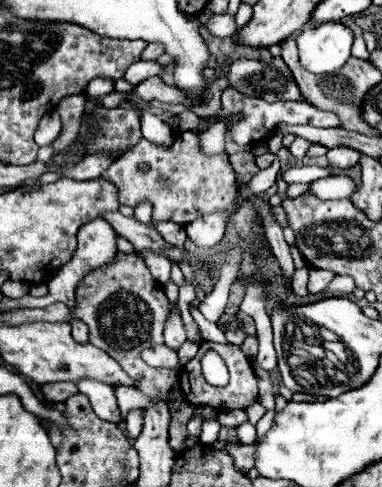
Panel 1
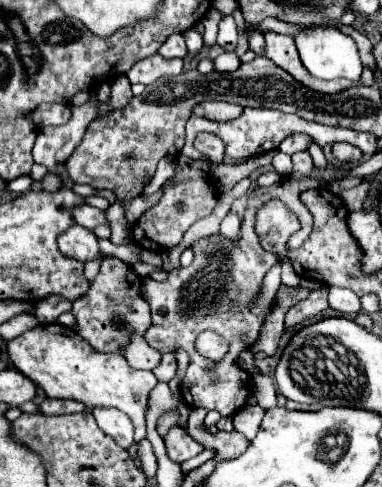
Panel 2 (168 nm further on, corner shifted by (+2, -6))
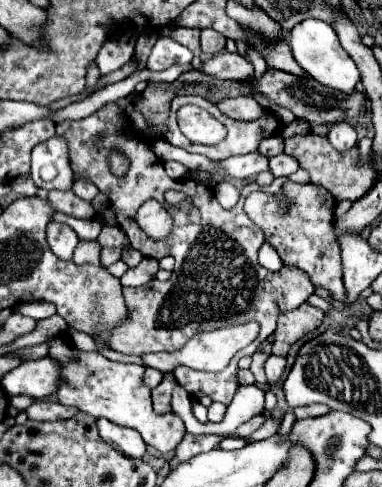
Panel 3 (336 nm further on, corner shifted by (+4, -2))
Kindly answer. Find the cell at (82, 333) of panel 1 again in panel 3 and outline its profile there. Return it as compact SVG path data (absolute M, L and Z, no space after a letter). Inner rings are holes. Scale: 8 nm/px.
M62 222L48 224L48 244L50 244L50 250L60 260L66 260L66 262L72 260L74 248L78 242L80 242L78 234L68 224L62 224Z

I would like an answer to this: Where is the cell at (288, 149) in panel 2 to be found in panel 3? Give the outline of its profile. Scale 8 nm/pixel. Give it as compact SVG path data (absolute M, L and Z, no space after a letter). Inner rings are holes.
M280 134L276 136L268 136L260 142L260 148L258 152L262 152L264 156L278 156L284 152L284 138Z

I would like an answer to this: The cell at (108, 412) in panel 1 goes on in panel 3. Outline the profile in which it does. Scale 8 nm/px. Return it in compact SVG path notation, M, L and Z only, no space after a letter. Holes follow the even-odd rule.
M98 420L98 432L100 436L118 452L130 458L142 458L146 452L146 444L142 436L132 428L120 428L118 424L112 424L110 420Z

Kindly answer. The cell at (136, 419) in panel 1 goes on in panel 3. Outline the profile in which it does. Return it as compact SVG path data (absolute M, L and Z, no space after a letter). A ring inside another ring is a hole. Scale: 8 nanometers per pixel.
M56 334L48 338L50 352L48 356L60 364L60 380L58 380L58 402L64 406L76 406L78 410L94 416L108 418L114 424L134 428L142 434L144 442L158 448L162 454L174 452L184 436L184 422L176 414L156 416L152 412L150 388L144 384L144 366L140 364L122 364L112 362L100 352L84 352L74 346L74 342L64 334Z

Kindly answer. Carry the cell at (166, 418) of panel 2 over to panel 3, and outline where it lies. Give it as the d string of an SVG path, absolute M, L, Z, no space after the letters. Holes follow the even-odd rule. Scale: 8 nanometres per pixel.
M170 372L170 374L166 374L164 382L152 390L152 402L154 402L154 412L156 412L156 414L162 416L162 414L172 412L170 400L172 400L172 390L174 390L176 384L178 384L178 382L174 380L174 374Z

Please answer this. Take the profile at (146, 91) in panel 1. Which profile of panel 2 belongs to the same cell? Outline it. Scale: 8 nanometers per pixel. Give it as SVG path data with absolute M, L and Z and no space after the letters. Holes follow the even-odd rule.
M206 102L206 104L198 104L198 108L194 108L194 112L198 112L200 116L206 116L210 120L218 120L218 122L228 122L234 120L242 114L242 106L238 104L228 104L228 102Z

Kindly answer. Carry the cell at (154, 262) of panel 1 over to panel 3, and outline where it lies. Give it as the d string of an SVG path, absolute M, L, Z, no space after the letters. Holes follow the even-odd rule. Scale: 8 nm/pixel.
M56 212L54 216L56 222L64 222L68 226L72 226L76 230L76 234L80 236L80 240L96 240L98 234L100 234L100 228L102 224L100 222L92 222L92 220L78 220L78 218L70 218L70 216L64 216L60 212Z

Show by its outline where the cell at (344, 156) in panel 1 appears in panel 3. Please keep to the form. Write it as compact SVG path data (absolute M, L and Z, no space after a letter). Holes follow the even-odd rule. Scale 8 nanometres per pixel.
M338 122L338 124L332 124L330 128L332 130L328 132L328 140L338 152L346 152L358 144L356 130L348 122Z

